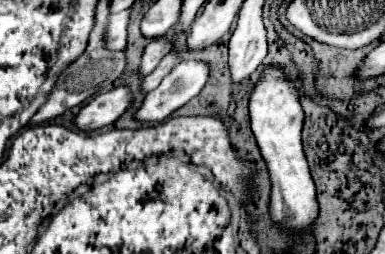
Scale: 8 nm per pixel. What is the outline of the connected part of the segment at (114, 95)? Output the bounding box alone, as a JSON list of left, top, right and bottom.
[72,86,132,132]

